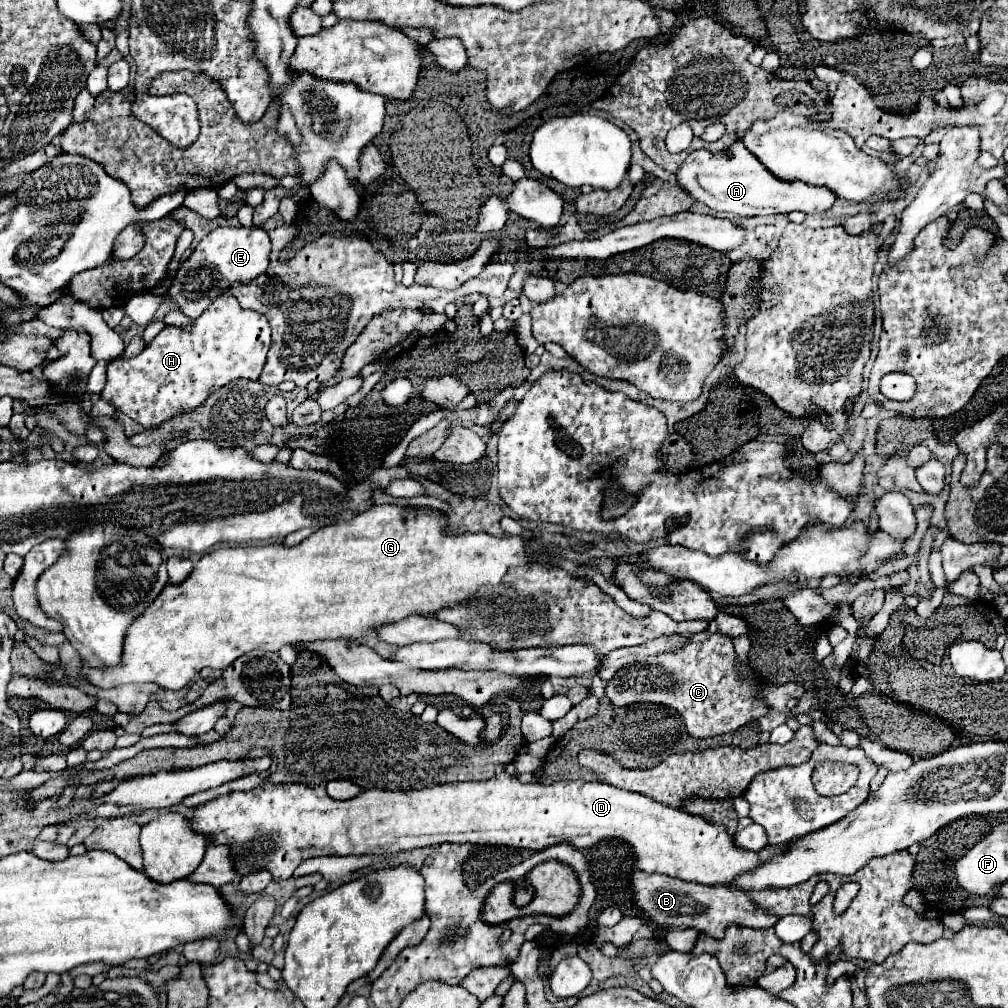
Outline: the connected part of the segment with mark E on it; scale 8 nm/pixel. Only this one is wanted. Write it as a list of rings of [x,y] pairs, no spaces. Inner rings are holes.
[[[260,227],[214,229],[210,235],[206,235],[200,241],[198,249],[190,255],[190,259],[186,263],[182,263],[182,267],[174,275],[168,295],[174,299],[174,303],[180,307],[180,311],[186,317],[196,319],[196,315],[200,315],[200,311],[204,311],[204,307],[212,301],[212,297],[226,293],[234,281],[248,283],[254,277],[258,277],[260,273],[264,273],[270,263],[268,255],[270,255],[270,237]],[[204,267],[210,267],[210,269],[204,269]]]

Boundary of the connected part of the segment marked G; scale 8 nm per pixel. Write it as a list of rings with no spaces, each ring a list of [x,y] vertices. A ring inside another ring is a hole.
[[[374,505],[372,509],[358,513],[356,517],[352,517],[350,521],[336,521],[334,525],[322,527],[318,529],[314,535],[310,535],[308,539],[304,539],[302,543],[294,545],[294,547],[286,547],[282,543],[276,541],[268,541],[268,543],[246,543],[246,545],[228,545],[228,547],[214,547],[212,551],[204,553],[202,559],[194,565],[192,575],[188,575],[188,579],[182,585],[174,585],[168,583],[162,593],[152,601],[152,605],[146,607],[146,611],[132,623],[132,627],[128,627],[126,635],[124,635],[124,647],[122,647],[122,657],[118,667],[106,667],[106,669],[94,669],[90,667],[86,661],[82,661],[80,667],[80,675],[86,683],[100,687],[100,689],[112,689],[118,685],[126,685],[126,683],[156,683],[160,689],[170,689],[170,691],[178,691],[182,687],[186,687],[192,677],[196,673],[200,673],[204,667],[212,667],[212,669],[226,669],[230,663],[234,663],[240,655],[254,651],[254,649],[262,649],[262,651],[278,651],[284,645],[292,645],[292,643],[306,643],[306,641],[320,641],[320,639],[358,639],[362,633],[372,631],[376,625],[382,623],[394,623],[400,621],[408,615],[432,615],[444,607],[456,607],[466,603],[470,597],[478,595],[482,589],[486,587],[498,587],[502,577],[506,575],[506,571],[510,567],[518,567],[518,565],[528,565],[528,563],[536,563],[538,559],[526,553],[524,547],[524,539],[522,537],[492,537],[488,533],[458,533],[458,535],[446,535],[446,517],[436,513],[434,509],[420,509],[420,511],[408,511],[406,507],[400,505]]]

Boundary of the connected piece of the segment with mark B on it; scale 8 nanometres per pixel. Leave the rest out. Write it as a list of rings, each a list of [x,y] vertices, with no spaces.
[[[632,871],[630,875],[630,889],[634,891],[638,907],[658,925],[664,927],[692,927],[702,933],[708,933],[716,939],[724,935],[724,929],[730,923],[746,925],[752,929],[768,929],[776,925],[776,919],[780,919],[774,913],[768,913],[766,909],[760,909],[750,897],[742,891],[728,889],[724,885],[696,885],[682,879],[674,879],[668,875],[648,875],[644,871]]]

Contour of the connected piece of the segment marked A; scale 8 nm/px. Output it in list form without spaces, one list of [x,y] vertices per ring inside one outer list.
[[[742,141],[732,143],[720,153],[710,151],[692,151],[676,171],[678,185],[686,189],[696,201],[708,205],[714,211],[724,211],[740,217],[758,217],[758,215],[776,215],[776,213],[824,213],[832,207],[836,195],[826,187],[810,187],[806,183],[780,181],[766,167],[756,161],[756,157],[744,147]]]

